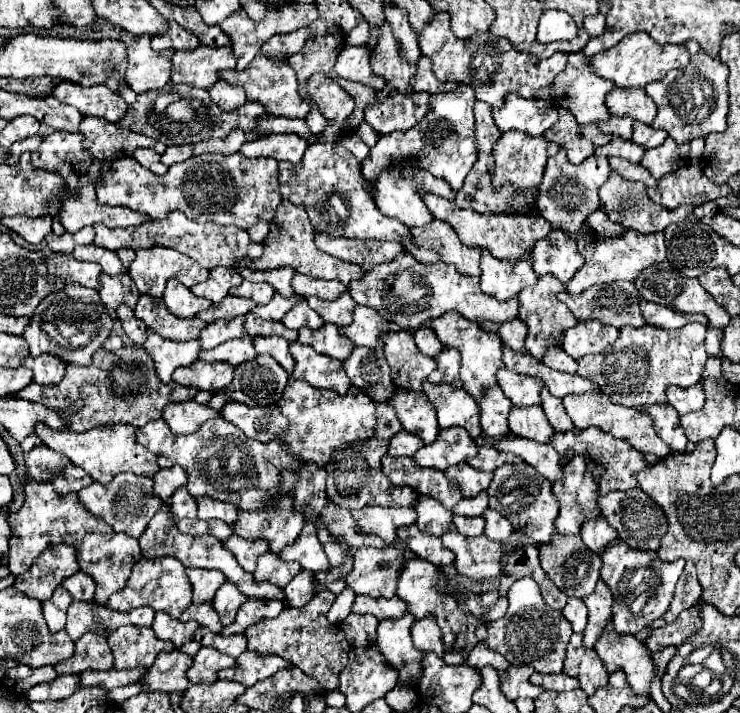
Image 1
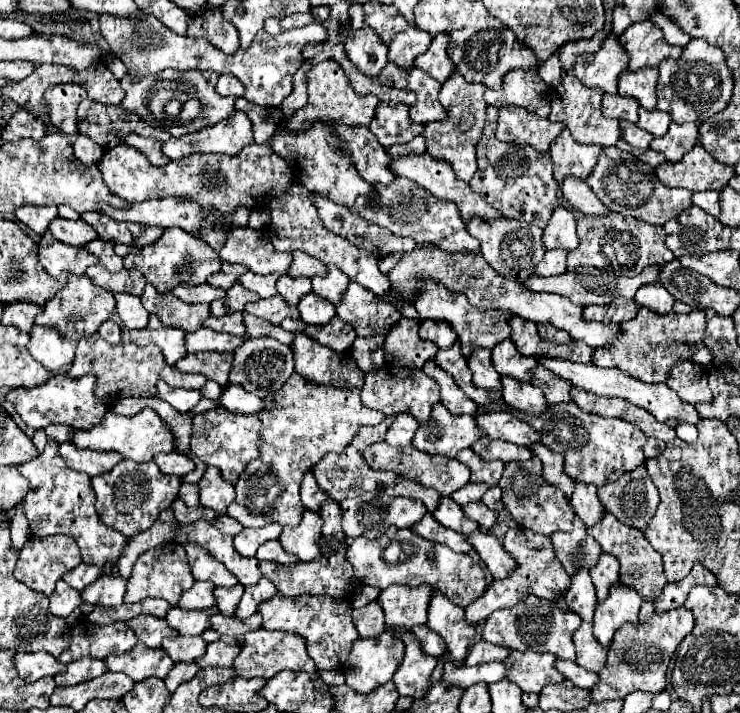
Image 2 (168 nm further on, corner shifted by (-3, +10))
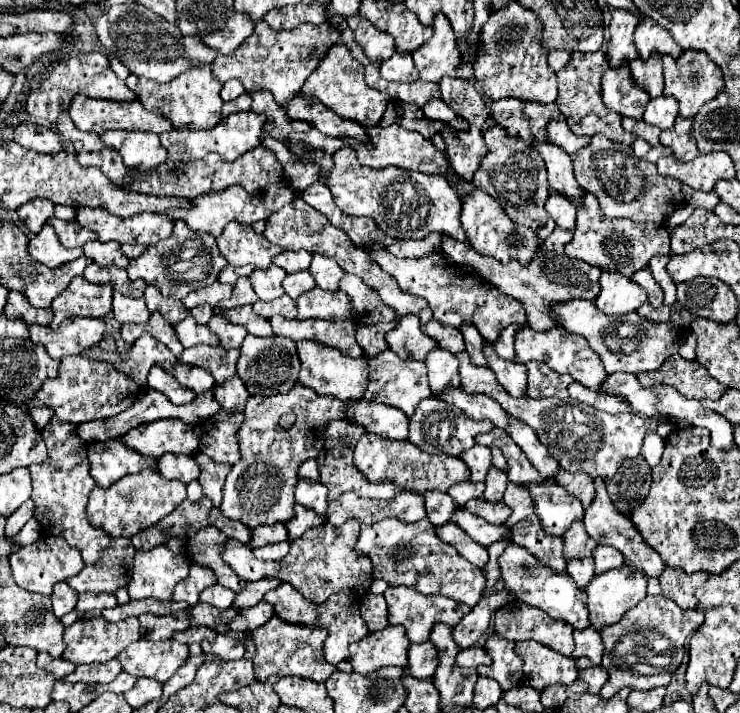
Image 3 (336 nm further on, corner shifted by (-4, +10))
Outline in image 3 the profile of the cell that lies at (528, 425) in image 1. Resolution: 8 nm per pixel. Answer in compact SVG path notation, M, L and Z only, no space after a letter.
M484 343L484 357L488 361L488 367L496 373L500 385L512 393L512 397L522 397L526 395L526 365L514 363L514 361L506 361L502 357L496 355L494 345L492 343Z

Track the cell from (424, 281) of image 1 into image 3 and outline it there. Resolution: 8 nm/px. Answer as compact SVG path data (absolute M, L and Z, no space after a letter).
M568 301L568 303L554 303L552 309L556 309L558 325L566 329L568 333L582 335L588 345L600 355L606 373L642 373L658 369L666 357L678 351L678 337L680 329L672 323L654 323L648 319L642 319L636 311L630 311L620 317L604 315L594 301Z

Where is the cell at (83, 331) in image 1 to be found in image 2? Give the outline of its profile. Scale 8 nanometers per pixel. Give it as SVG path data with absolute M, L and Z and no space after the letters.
M69 275L69 283L53 299L49 299L45 303L43 313L39 313L35 317L35 323L43 325L43 327L55 327L61 333L61 337L65 337L69 341L79 341L81 337L89 337L93 333L97 333L99 325L109 319L113 309L115 309L113 293L107 293L107 291L95 287L93 281L85 275L83 277Z

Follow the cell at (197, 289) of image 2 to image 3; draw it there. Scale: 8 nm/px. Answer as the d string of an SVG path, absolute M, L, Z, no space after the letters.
M212 283L204 289L198 289L198 291L192 291L186 299L184 299L184 305L188 309L194 309L196 305L200 303L208 303L212 307L216 307L222 299L228 299L232 295L232 285L224 285L224 283Z

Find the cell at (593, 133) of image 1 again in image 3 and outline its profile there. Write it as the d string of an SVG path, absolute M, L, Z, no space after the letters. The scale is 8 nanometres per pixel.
M602 51L596 53L572 53L570 63L558 71L558 109L560 113L566 117L568 127L572 129L572 133L576 135L604 135L612 141L618 143L628 143L632 145L636 135L628 133L622 129L620 121L622 115L620 113L612 113L604 103L602 103L602 95L600 95L600 79L604 75L604 71L608 69L606 57Z

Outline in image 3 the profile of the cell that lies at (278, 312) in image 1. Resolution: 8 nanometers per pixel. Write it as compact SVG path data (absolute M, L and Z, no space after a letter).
M300 271L300 273L292 273L292 275L286 275L284 279L284 291L292 297L292 299L298 299L302 293L310 291L314 287L314 277L308 273L308 271Z

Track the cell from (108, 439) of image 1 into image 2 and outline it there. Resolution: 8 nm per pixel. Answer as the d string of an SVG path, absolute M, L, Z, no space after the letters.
M145 407L143 411L139 411L137 415L117 415L113 411L107 411L103 415L103 419L93 425L91 429L77 429L71 431L71 443L79 449L91 449L91 451L115 451L125 459L133 459L135 463L147 463L153 459L155 453L163 451L163 453L171 453L175 449L173 443L173 433L169 429L169 425L151 409Z

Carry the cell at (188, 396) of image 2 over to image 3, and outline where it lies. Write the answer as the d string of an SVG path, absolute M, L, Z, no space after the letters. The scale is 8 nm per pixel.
M154 365L148 373L148 385L160 393L164 393L174 405L186 405L190 403L196 395L190 393L190 389L184 389L168 371L164 371L162 367Z

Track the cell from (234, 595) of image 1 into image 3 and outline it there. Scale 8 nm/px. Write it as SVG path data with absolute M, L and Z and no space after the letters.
M216 583L216 585L212 585L200 593L200 603L208 603L208 605L214 605L218 609L228 609L232 605L234 597L236 595L232 591L224 589L222 585Z

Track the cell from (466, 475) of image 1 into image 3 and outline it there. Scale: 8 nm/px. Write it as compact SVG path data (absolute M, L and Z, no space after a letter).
M474 445L472 449L464 451L460 455L460 459L468 465L470 469L470 481L484 481L490 465L492 465L492 455L490 455L490 449L488 447L482 447L482 445Z

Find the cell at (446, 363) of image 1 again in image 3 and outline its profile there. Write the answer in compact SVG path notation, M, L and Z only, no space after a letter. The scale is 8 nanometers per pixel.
M466 351L458 353L456 357L460 357L460 377L462 377L462 387L466 389L466 393L488 395L494 401L498 401L506 413L528 423L536 431L538 439L548 447L552 457L560 463L562 469L570 473L584 471L592 479L596 477L608 479L616 473L624 457L636 457L642 451L642 441L646 437L646 421L640 415L634 415L634 413L610 415L604 411L596 411L580 401L558 399L558 397L544 399L544 401L536 401L526 395L512 397L498 383L492 369L472 365Z

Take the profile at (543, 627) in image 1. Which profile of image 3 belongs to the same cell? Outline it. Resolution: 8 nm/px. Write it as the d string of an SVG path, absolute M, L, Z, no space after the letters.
M508 603L498 609L494 613L494 631L496 635L510 641L536 639L564 657L570 657L574 649L572 625L568 625L566 621L556 621L544 611L524 603Z

